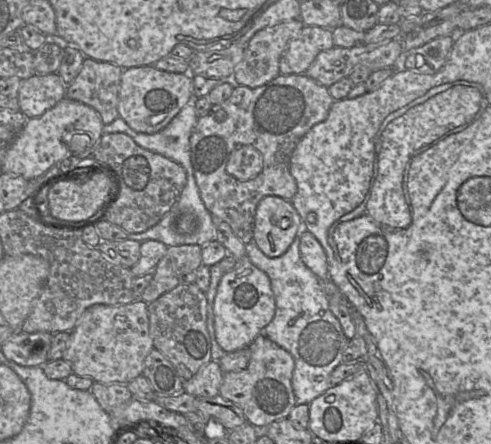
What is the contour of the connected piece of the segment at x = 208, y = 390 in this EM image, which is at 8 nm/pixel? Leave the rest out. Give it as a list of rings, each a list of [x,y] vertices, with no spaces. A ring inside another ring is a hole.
[[[210,361],[189,380],[183,381],[183,390],[196,398],[209,398],[219,395],[223,379],[219,361]]]

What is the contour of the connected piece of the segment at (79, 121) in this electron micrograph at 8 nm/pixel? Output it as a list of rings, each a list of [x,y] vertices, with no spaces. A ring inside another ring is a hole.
[[[64,97],[64,99],[57,103],[53,108],[47,110],[40,117],[27,120],[26,124],[23,126],[6,151],[1,166],[1,172],[17,174],[26,179],[33,179],[35,177],[42,176],[47,172],[56,170],[57,165],[62,160],[70,157],[71,153],[77,158],[86,158],[98,147],[100,139],[104,134],[103,126],[104,124],[95,109],[81,102]],[[84,132],[90,137],[90,144],[86,149],[78,148],[77,134],[81,135],[81,133]]]

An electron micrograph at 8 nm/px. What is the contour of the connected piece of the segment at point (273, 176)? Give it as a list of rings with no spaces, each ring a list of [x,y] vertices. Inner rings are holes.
[[[305,73],[304,74],[291,74],[291,75],[282,75],[279,74],[277,77],[275,77],[270,82],[266,83],[265,85],[262,85],[257,88],[250,88],[247,86],[234,86],[233,92],[231,96],[223,101],[220,104],[213,105],[209,113],[205,116],[199,117],[197,120],[197,123],[193,129],[193,132],[190,137],[190,146],[191,146],[191,162],[194,170],[194,177],[196,179],[197,186],[200,191],[200,196],[206,206],[206,208],[209,210],[209,212],[212,214],[212,216],[217,221],[224,221],[226,222],[234,232],[234,234],[245,244],[253,241],[253,223],[254,223],[254,217],[256,213],[256,208],[258,203],[261,199],[263,199],[266,196],[279,196],[283,199],[291,201],[296,192],[297,192],[297,184],[294,179],[294,177],[290,173],[290,159],[291,155],[296,148],[298,142],[305,136],[305,134],[315,125],[322,121],[324,121],[330,111],[330,108],[335,100],[332,98],[331,94],[328,91],[328,87],[321,85],[320,83],[316,82],[315,80],[308,77]],[[220,110],[224,110],[226,112],[227,118],[225,121],[220,122],[216,119],[216,113]],[[245,145],[253,146],[256,150],[259,151],[263,158],[263,168],[261,173],[255,177],[254,179],[248,180],[248,181],[239,181],[233,176],[229,175],[226,171],[226,165],[229,160],[229,157],[231,153]]]

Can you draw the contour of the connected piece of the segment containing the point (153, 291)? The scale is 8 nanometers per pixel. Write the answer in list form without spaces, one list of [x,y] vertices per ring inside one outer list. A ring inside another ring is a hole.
[[[167,246],[167,252],[153,270],[153,279],[141,295],[146,303],[157,300],[181,284],[195,283],[202,264],[202,246]]]

